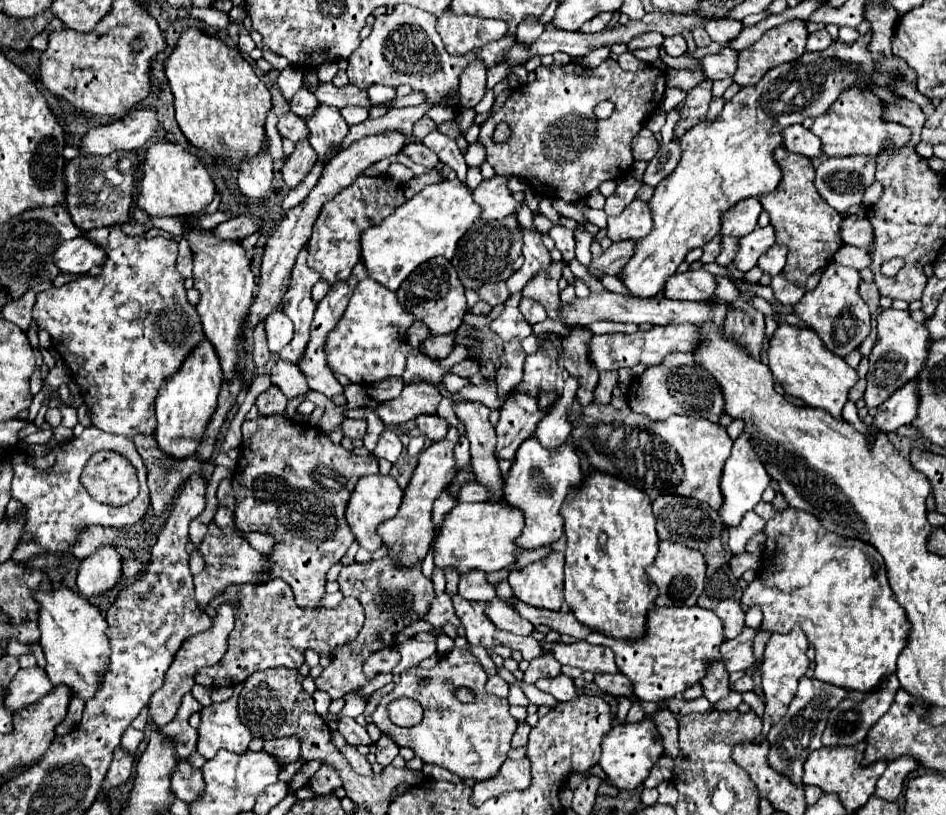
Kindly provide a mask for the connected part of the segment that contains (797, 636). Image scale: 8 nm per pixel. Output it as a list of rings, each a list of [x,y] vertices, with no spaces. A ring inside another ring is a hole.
[[[796,626],[790,634],[784,634],[784,636],[772,634],[770,640],[766,642],[764,662],[762,662],[762,690],[764,690],[764,716],[762,716],[764,728],[762,728],[762,734],[768,734],[770,726],[780,722],[780,716],[786,714],[788,704],[792,702],[792,698],[796,694],[798,680],[806,674],[808,664],[810,664],[806,650],[808,650],[808,638],[800,626]]]

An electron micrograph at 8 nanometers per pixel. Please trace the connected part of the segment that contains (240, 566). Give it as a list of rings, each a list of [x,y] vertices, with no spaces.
[[[214,522],[208,524],[208,532],[204,534],[198,550],[200,550],[206,566],[194,578],[196,600],[198,600],[198,604],[202,604],[206,608],[206,614],[211,618],[214,618],[217,612],[212,612],[212,608],[208,606],[210,598],[214,598],[216,594],[224,592],[224,588],[228,584],[256,584],[260,574],[266,570],[266,556],[264,554],[256,552],[244,538],[234,536],[234,534],[224,534]]]

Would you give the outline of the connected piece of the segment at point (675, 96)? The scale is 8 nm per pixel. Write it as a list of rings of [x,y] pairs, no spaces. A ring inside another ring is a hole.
[[[666,88],[663,100],[662,108],[668,112],[681,104],[686,98],[686,92],[679,88]]]

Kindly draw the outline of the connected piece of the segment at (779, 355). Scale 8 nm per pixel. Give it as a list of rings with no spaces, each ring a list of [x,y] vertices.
[[[786,322],[778,324],[768,342],[768,366],[774,382],[780,384],[786,394],[802,398],[808,406],[828,410],[834,418],[842,418],[840,412],[848,400],[848,390],[858,382],[856,370],[836,354],[828,352],[814,330],[790,326]]]

